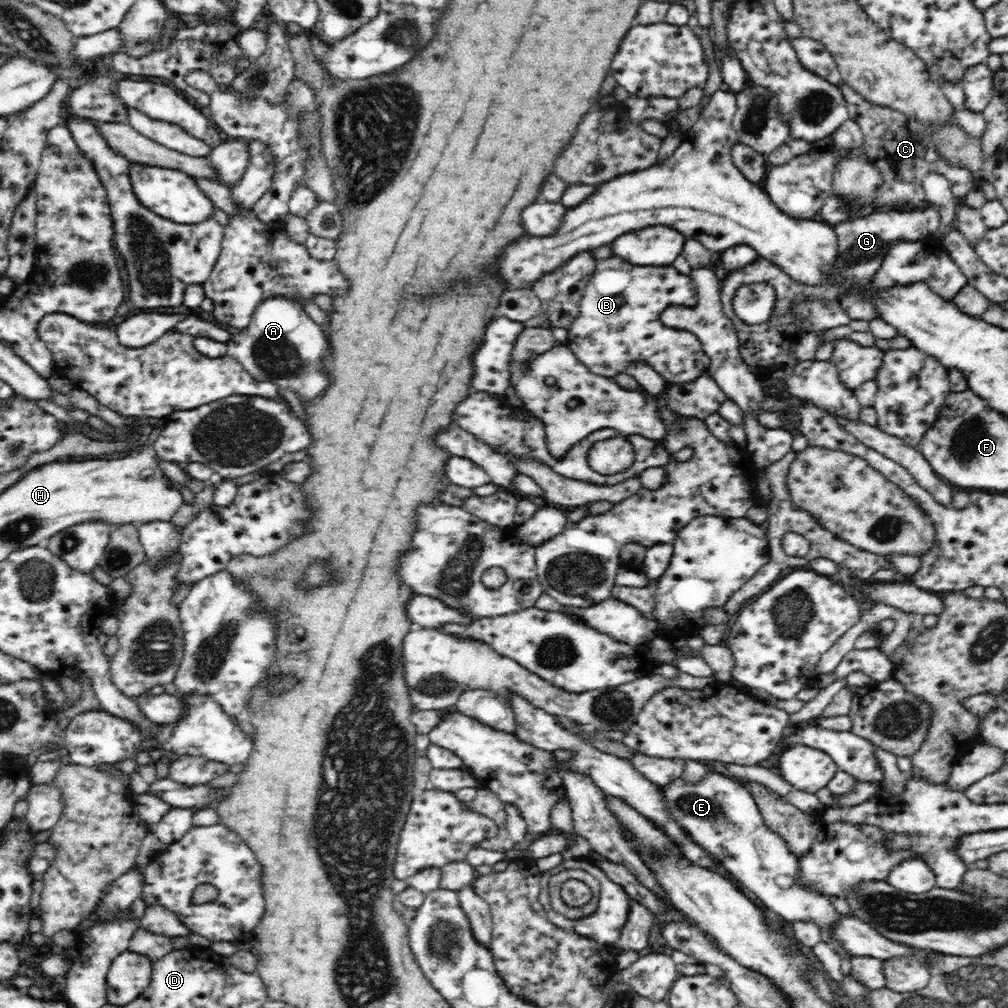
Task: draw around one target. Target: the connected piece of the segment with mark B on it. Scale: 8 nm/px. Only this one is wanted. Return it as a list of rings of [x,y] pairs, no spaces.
[[[614,256],[600,259],[595,271],[589,276],[583,292],[577,314],[572,326],[567,329],[566,344],[570,351],[578,357],[578,361],[592,374],[613,378],[626,370],[630,362],[647,362],[664,380],[674,382],[693,381],[699,374],[708,371],[710,359],[702,351],[702,343],[692,332],[684,329],[666,327],[660,321],[660,312],[670,305],[683,305],[694,308],[699,301],[698,286],[689,275],[680,274],[673,265],[670,266],[632,266],[630,262],[622,262],[622,258]]]

